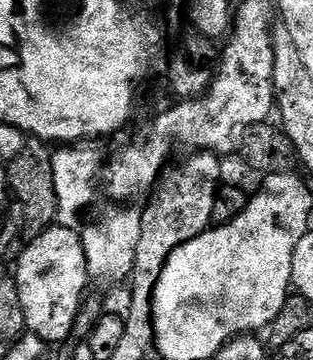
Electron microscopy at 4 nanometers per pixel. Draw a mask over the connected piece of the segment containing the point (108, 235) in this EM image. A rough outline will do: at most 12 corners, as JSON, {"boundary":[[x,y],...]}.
{"boundary":[[93,145],[53,151],[60,226],[79,228],[89,274],[124,284],[141,211],[109,205],[94,223],[103,158]]}

